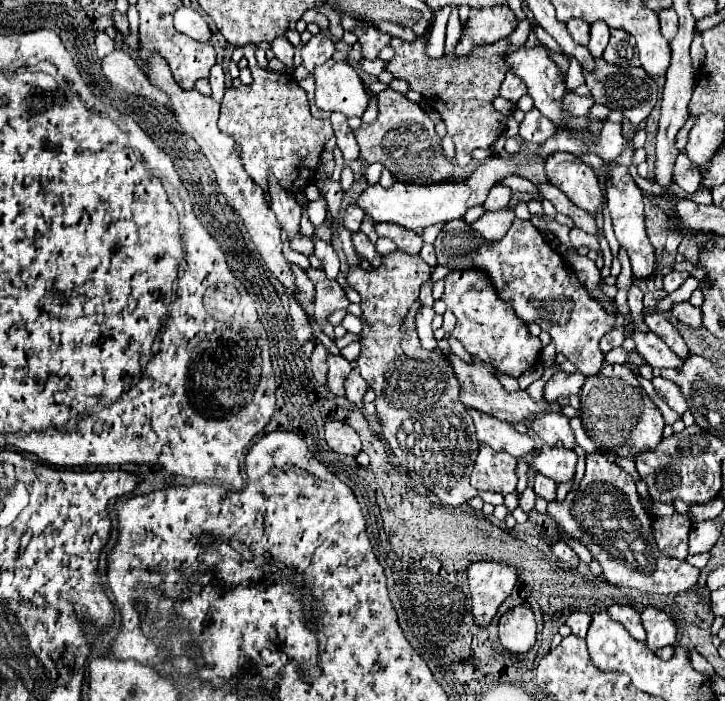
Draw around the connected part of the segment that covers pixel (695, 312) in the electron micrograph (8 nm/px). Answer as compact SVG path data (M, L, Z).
M675 302L669 312L689 326L701 326L701 310L691 302Z

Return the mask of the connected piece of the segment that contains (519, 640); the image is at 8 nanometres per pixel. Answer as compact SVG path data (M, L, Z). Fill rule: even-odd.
M529 604L511 608L499 618L499 640L513 652L527 652L535 644L535 618Z

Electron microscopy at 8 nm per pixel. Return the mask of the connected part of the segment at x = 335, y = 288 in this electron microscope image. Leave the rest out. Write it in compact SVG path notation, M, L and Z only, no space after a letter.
M309 268L307 276L315 284L315 292L317 292L315 294L315 322L331 340L335 340L333 326L329 324L327 318L329 318L331 312L349 306L345 290L337 284L337 280L329 280L323 270Z

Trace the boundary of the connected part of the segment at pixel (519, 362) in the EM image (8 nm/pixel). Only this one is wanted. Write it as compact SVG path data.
M475 270L449 272L445 276L445 292L441 300L457 318L457 326L453 328L451 336L455 336L473 358L513 378L519 378L527 368L535 366L543 348L539 338L529 334L527 324L523 324L515 312L511 312L511 308L499 300L495 290L491 290L491 282L487 282L483 274L475 274Z

